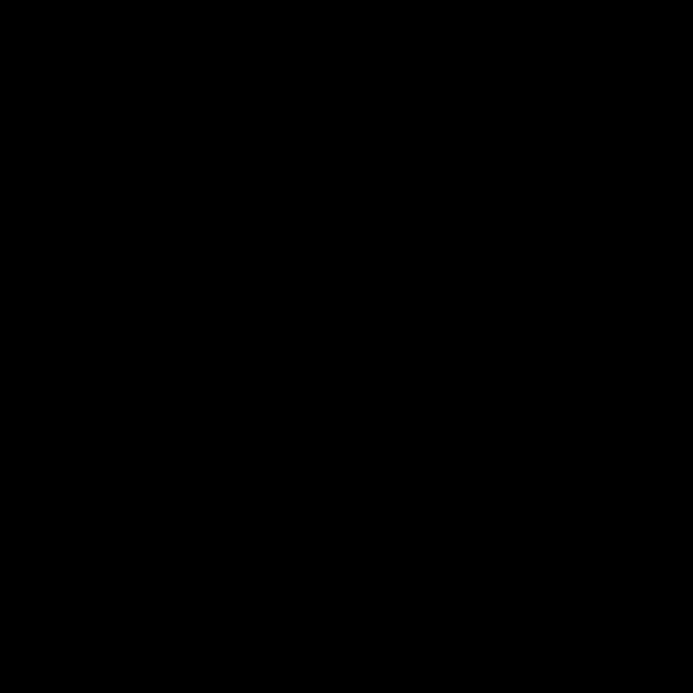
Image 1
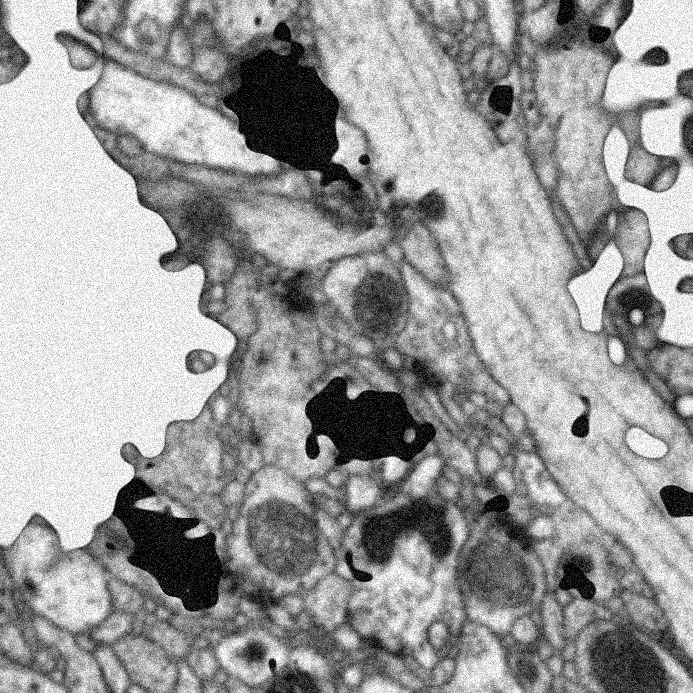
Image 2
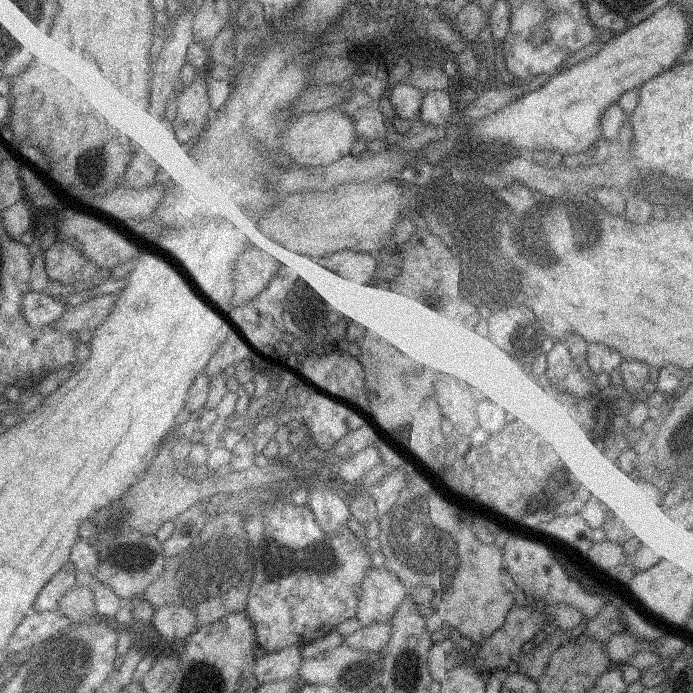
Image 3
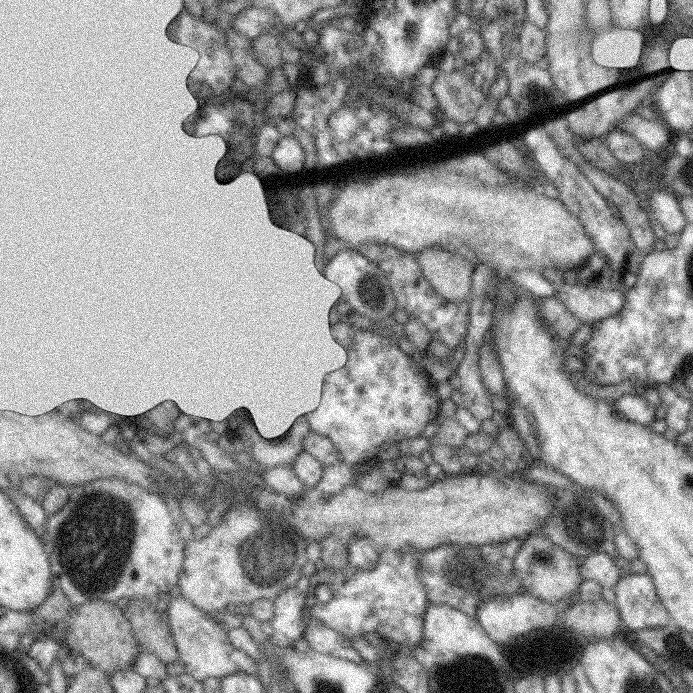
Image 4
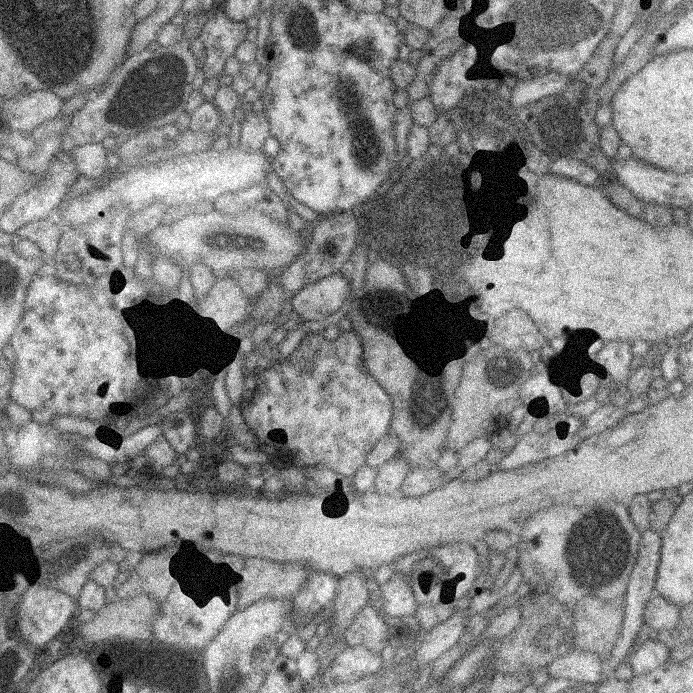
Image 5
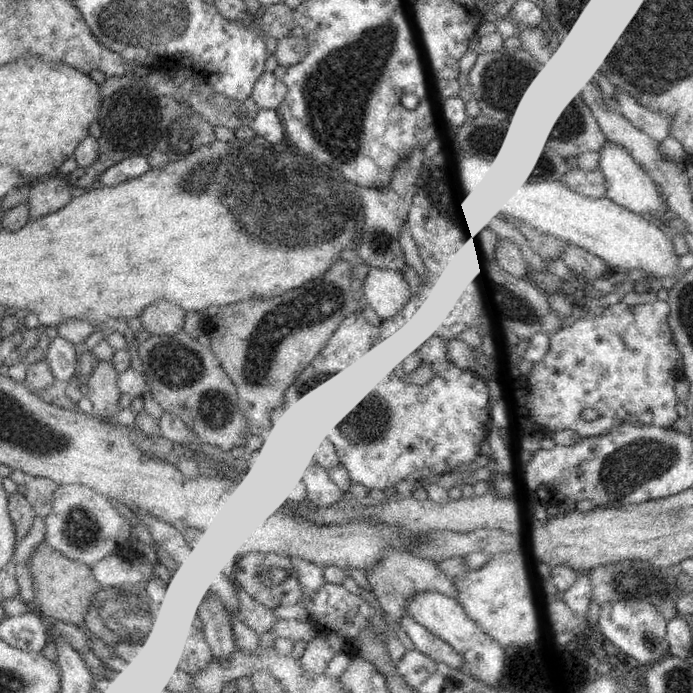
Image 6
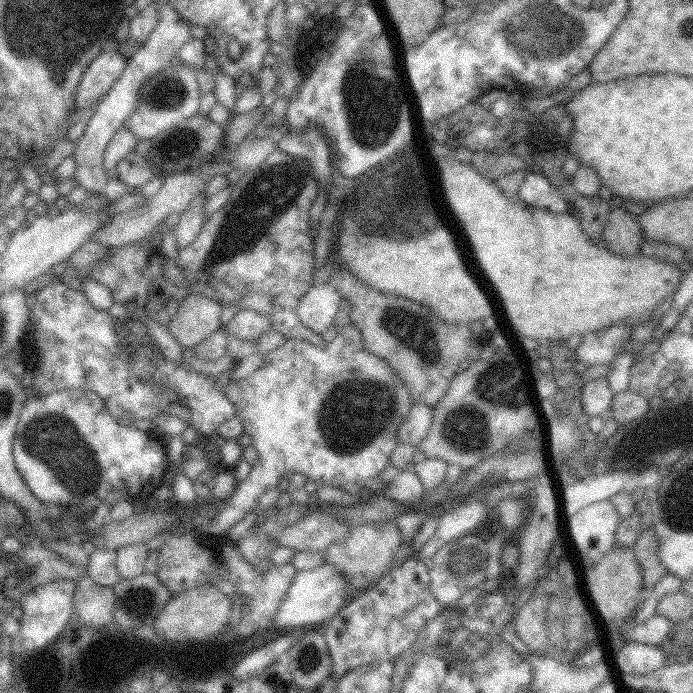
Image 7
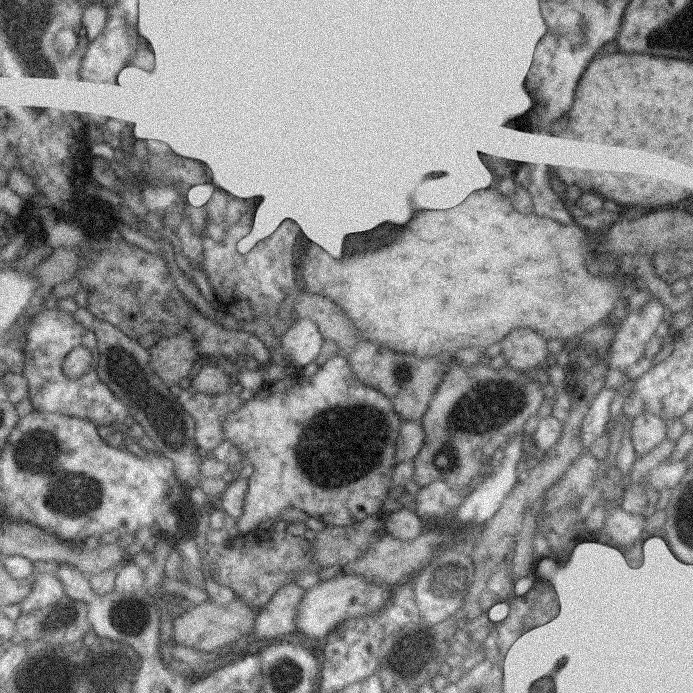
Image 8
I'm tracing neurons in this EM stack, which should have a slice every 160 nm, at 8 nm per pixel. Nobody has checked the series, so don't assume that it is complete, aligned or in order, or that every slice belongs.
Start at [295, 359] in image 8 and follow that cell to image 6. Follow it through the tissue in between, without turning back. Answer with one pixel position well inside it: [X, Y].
[386, 293]

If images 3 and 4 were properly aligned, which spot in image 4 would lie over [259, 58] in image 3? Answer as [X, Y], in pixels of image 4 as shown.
[441, 107]

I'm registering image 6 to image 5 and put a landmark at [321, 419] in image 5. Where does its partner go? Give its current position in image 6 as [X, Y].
[396, 425]

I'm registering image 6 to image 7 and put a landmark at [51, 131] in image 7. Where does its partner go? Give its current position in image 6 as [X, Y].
[656, 149]

